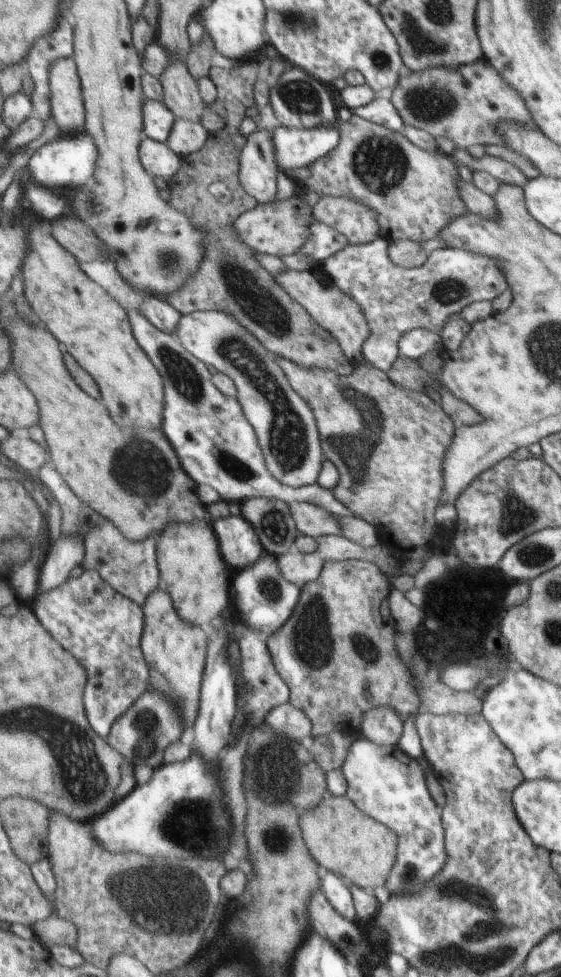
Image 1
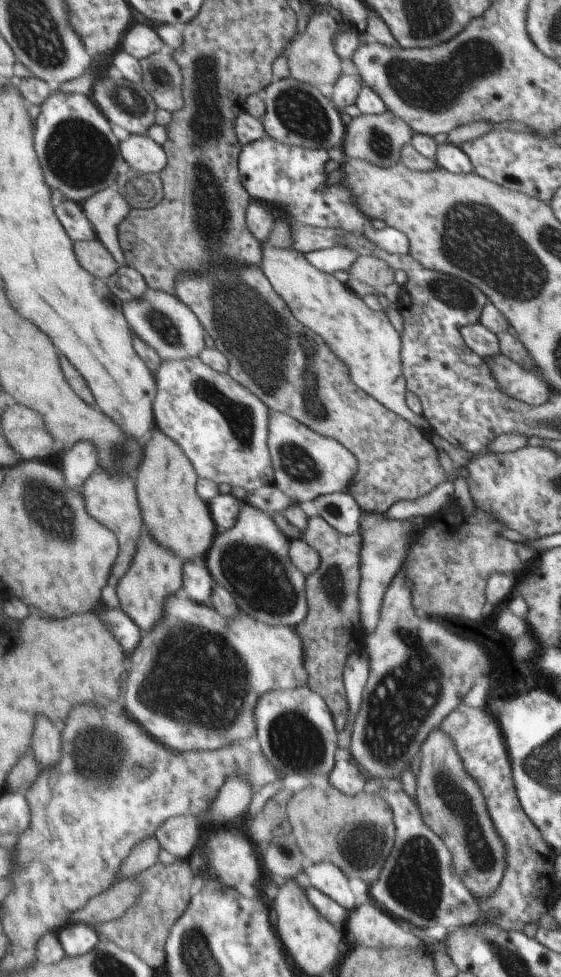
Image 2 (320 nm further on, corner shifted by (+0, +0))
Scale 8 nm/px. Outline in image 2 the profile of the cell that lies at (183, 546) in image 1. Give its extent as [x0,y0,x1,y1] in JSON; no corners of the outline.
[135,427,216,563]

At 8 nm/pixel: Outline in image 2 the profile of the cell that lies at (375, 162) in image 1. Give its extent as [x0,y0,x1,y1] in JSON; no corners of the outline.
[343,110,413,165]

